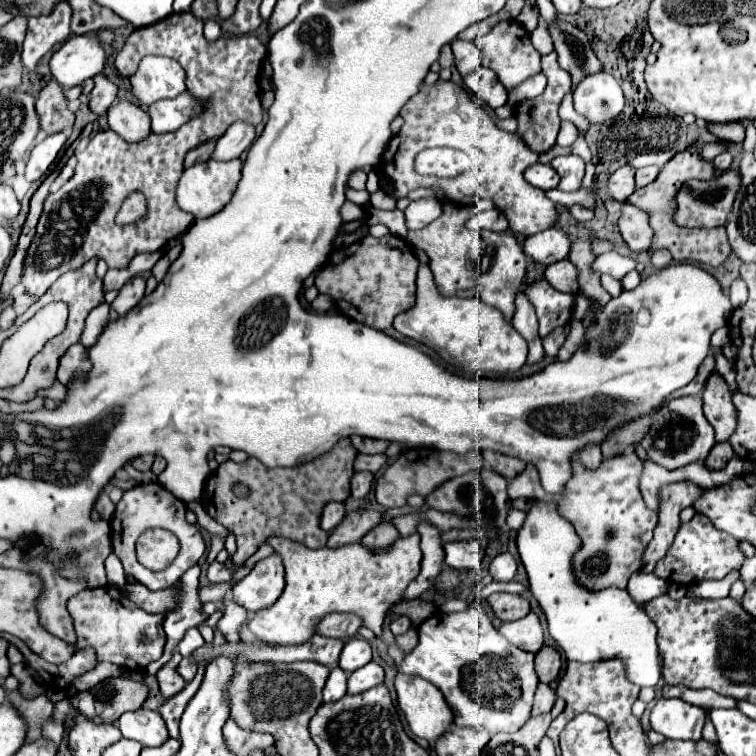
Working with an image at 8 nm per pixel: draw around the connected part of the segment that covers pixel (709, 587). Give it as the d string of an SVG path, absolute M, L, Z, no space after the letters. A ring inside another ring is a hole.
M732 571L722 580L704 580L688 587L686 597L690 599L722 599L728 597L731 586L740 578L738 571Z

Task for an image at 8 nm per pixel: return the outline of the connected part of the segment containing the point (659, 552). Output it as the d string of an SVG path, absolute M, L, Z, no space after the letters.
M682 481L682 483L670 483L664 485L658 493L660 503L658 503L658 525L654 529L654 539L648 543L644 555L642 555L642 571L652 573L656 563L666 555L668 547L672 545L678 527L680 527L680 519L678 513L684 507L690 507L692 501L704 493L704 489L700 489L698 485L690 483L690 481Z

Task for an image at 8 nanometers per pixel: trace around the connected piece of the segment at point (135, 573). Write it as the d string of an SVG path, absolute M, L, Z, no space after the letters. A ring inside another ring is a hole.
M158 483L138 485L138 487L130 489L130 491L124 491L124 497L116 505L116 513L110 519L110 529L112 529L112 537L110 539L112 539L114 553L118 555L118 559L124 565L126 575L132 575L134 579L138 579L148 589L158 591L158 589L166 589L166 587L174 585L186 573L186 569L190 569L194 563L198 563L198 559L206 551L206 545L204 545L204 539L202 539L200 531L196 529L196 525L188 523L184 515L186 515L186 503L176 499L170 491L166 491ZM152 527L168 529L180 541L180 555L178 555L178 559L168 569L164 569L160 573L154 573L154 571L146 569L144 565L140 565L138 559L136 559L136 551L134 551L134 539L142 533L142 529L152 529Z

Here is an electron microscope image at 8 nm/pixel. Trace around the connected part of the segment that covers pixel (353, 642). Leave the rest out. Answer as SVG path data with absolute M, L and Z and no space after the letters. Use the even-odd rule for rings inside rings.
M352 637L344 643L344 649L340 653L340 667L346 673L356 671L370 661L372 661L372 649L370 649L368 641L364 641L360 637Z

